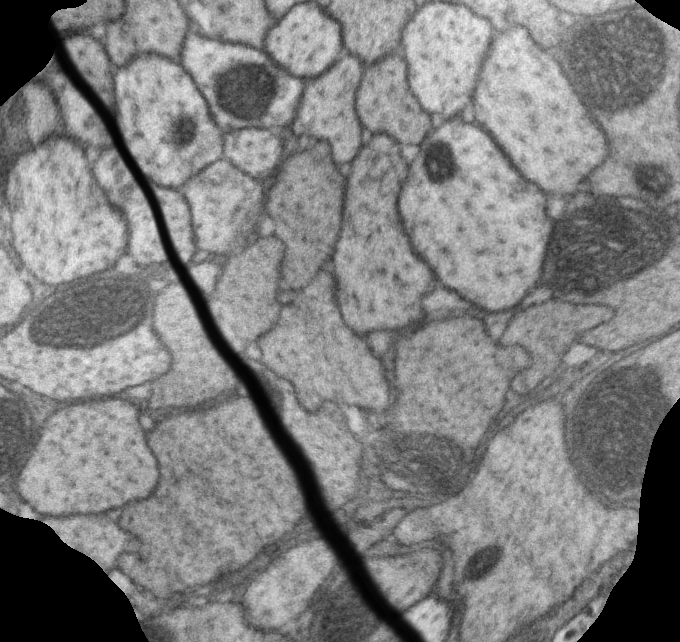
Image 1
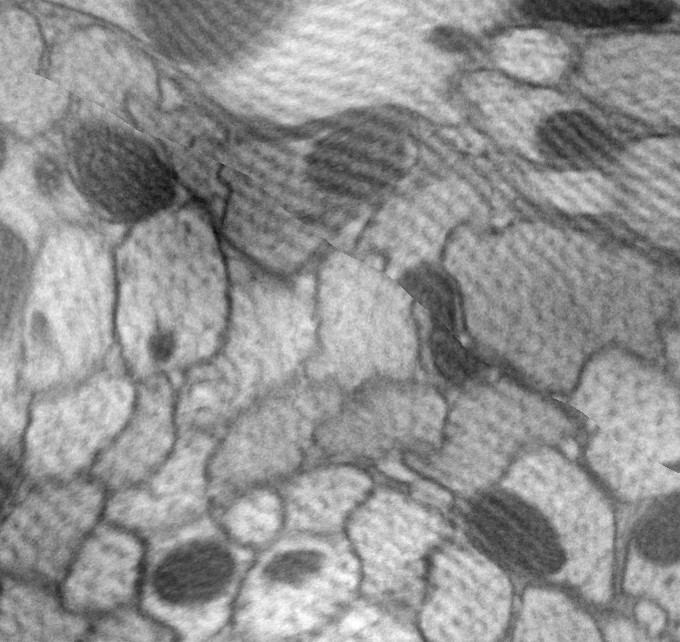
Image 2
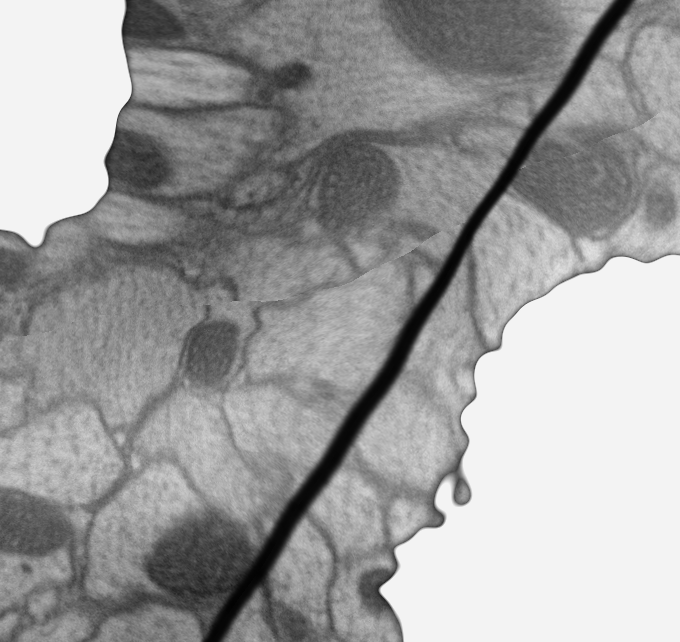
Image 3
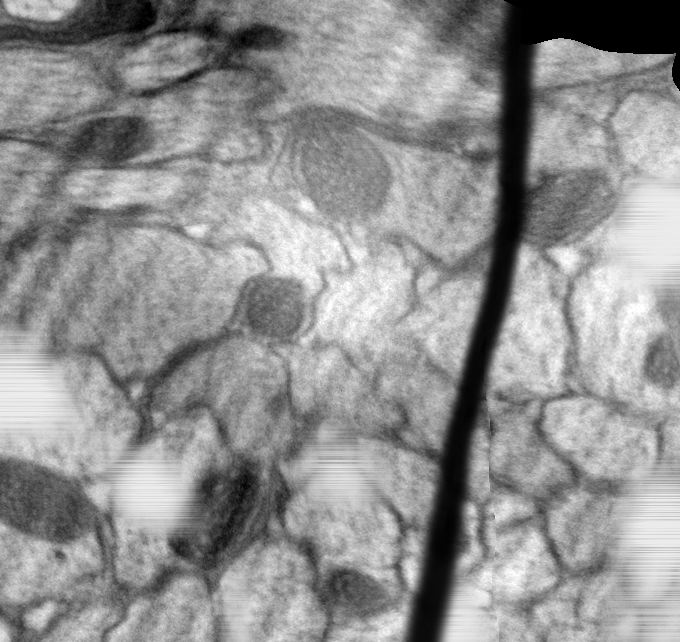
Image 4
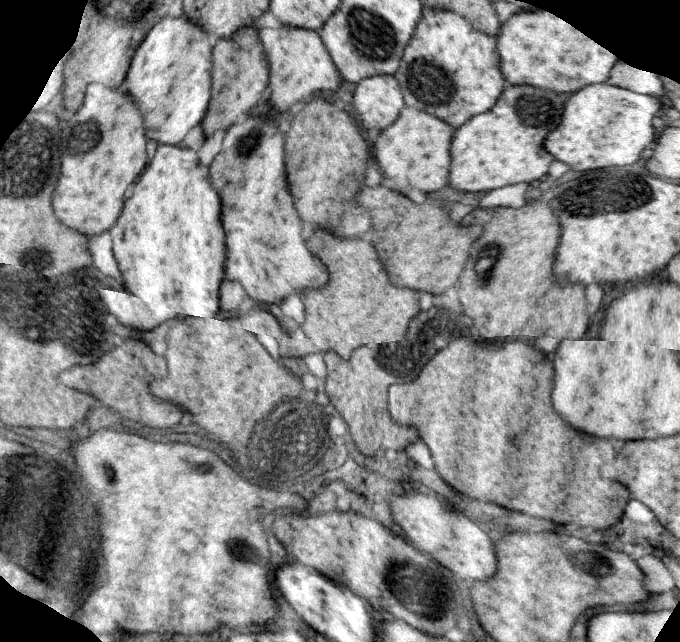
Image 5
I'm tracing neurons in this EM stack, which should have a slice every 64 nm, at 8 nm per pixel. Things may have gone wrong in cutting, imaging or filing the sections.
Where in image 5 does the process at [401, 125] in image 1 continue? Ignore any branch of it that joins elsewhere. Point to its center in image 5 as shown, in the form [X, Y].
[245, 53]

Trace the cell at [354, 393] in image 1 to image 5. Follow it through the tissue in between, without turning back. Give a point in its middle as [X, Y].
[367, 312]

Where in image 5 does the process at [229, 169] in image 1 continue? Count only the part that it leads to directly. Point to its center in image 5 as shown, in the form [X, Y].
[414, 153]

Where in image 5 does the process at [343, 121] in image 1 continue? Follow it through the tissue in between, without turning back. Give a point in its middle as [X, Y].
[302, 62]

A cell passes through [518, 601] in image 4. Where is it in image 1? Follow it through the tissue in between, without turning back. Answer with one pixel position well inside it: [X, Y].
[308, 47]

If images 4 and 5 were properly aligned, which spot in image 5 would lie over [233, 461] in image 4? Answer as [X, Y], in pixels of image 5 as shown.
[559, 222]

